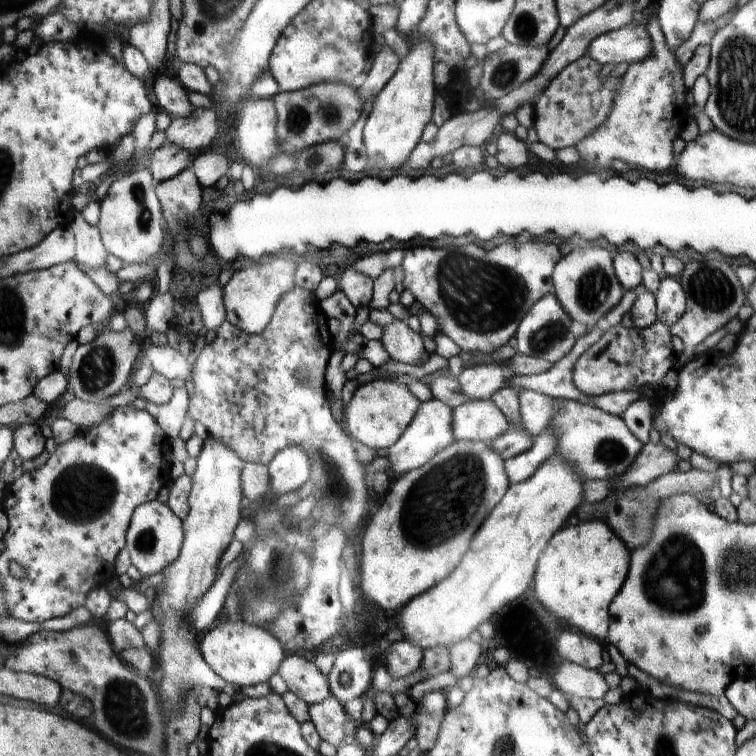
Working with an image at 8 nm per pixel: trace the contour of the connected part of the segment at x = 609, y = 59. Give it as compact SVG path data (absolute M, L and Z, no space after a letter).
M635 18L625 28L601 34L587 46L587 56L591 56L601 66L621 62L639 64L639 60L647 60L651 52L653 46L647 28L645 24L637 24Z

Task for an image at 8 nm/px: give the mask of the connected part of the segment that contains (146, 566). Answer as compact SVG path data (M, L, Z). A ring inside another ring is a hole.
M149 502L135 510L131 530L127 534L127 550L131 554L131 564L139 570L143 578L151 578L153 574L167 572L181 556L185 544L185 524L173 512L169 504L163 502Z

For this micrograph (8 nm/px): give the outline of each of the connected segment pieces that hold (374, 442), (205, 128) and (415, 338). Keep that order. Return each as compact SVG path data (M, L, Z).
M375 380L375 384L365 384L355 390L345 412L345 430L357 440L357 444L367 444L375 450L389 450L411 428L421 406L423 402L411 392L409 386L401 382Z
M193 108L191 116L173 118L165 136L167 144L179 144L197 156L199 150L209 150L217 138L217 114L213 110Z
M399 320L385 326L385 338L381 340L381 344L385 346L389 358L395 362L419 366L427 362L425 358L429 358L421 334L413 332L407 324Z

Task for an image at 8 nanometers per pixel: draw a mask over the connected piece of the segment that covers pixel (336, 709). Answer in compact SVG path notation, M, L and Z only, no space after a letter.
M327 698L325 702L311 706L311 722L315 722L321 738L329 744L333 744L335 748L339 748L343 742L347 742L345 736L345 724L349 720L349 712L347 708L335 698Z

